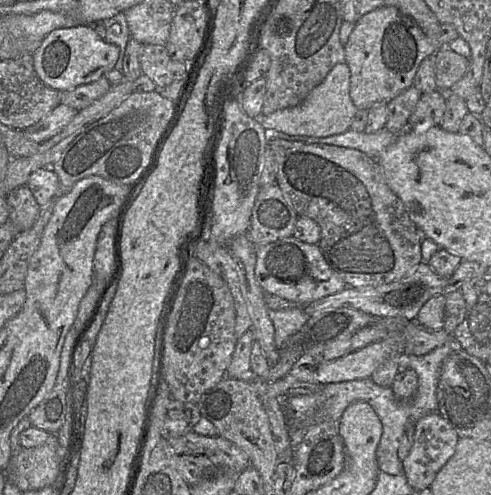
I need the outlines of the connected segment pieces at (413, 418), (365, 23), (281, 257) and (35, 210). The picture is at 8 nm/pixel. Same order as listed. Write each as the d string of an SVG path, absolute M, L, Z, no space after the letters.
M451 337L445 344L424 355L400 355L400 371L414 369L418 377L418 387L415 395L407 401L396 399L391 387L376 384L371 377L329 383L323 385L314 394L295 395L282 400L285 416L288 417L290 429L309 428L314 423L322 421L339 421L344 410L354 401L363 401L371 405L382 423L383 432L377 447L379 470L390 475L402 475L403 463L398 458L398 448L408 424L415 423L423 416L438 411L437 388L442 369L442 363L455 348L456 341Z
M381 6L366 13L356 23L345 44L345 62L350 69L350 97L358 110L369 110L374 104L388 103L400 93L413 85L415 74L421 62L434 55L440 48L446 47L457 39L459 34L451 24L441 24L438 34L439 42L431 42L415 20L403 14L395 6Z
M290 236L275 242L255 245L255 277L266 294L308 305L348 287L329 267L318 244L308 244Z
M27 185L17 187L5 196L9 220L12 221L18 233L33 226L41 207Z

